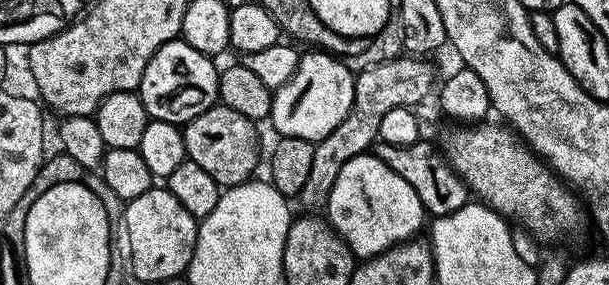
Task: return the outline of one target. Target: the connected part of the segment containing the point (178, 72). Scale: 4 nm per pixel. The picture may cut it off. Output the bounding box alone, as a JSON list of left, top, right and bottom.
[138,38,220,126]

